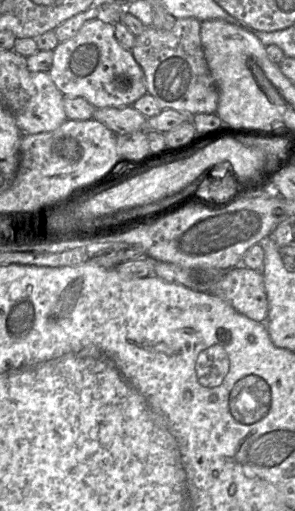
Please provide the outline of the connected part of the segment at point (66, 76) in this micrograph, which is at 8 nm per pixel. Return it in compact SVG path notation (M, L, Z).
M98 19L87 21L78 33L54 49L49 75L64 97L82 97L95 108L132 106L136 100L147 93L145 75L135 61L131 50L120 45L115 37L114 24Z

